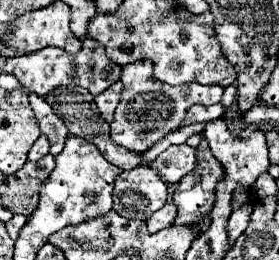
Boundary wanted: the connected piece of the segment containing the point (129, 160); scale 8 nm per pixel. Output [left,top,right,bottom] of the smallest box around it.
[45,87,205,169]

